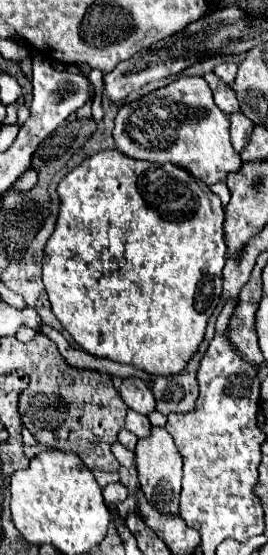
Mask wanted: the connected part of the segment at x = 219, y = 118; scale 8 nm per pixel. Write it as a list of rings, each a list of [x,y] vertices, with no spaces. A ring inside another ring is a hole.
[[[180,77],[132,103],[124,103],[116,115],[116,149],[132,159],[174,163],[190,171],[206,185],[226,181],[228,173],[242,167],[240,155],[232,149],[228,135],[230,121],[216,107],[204,77]]]

